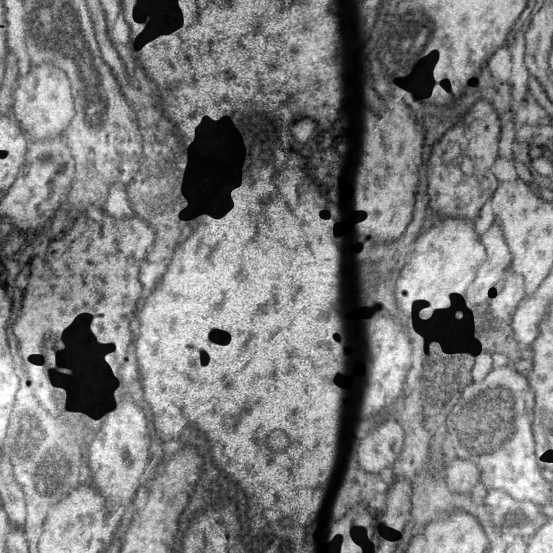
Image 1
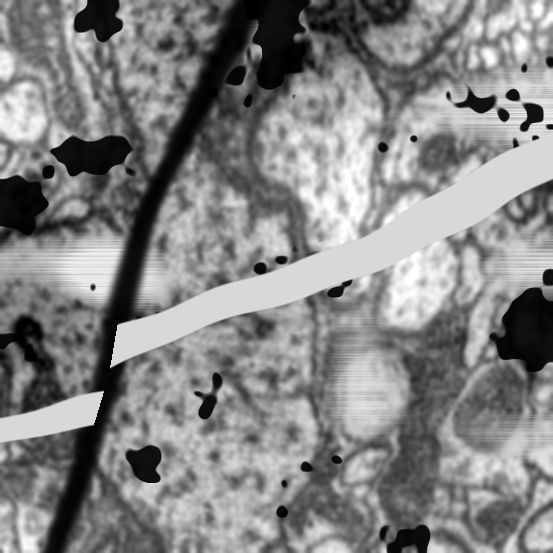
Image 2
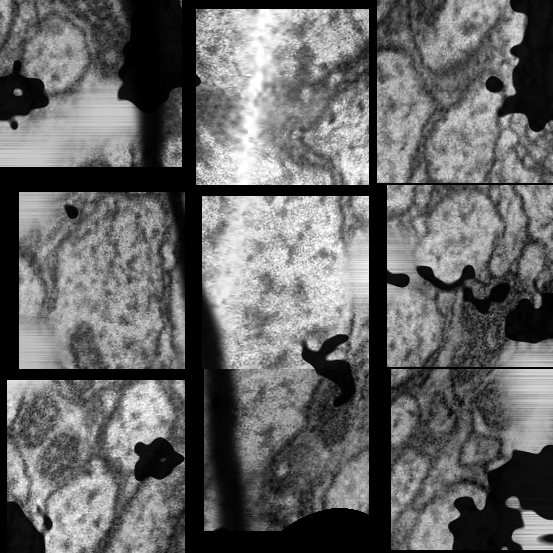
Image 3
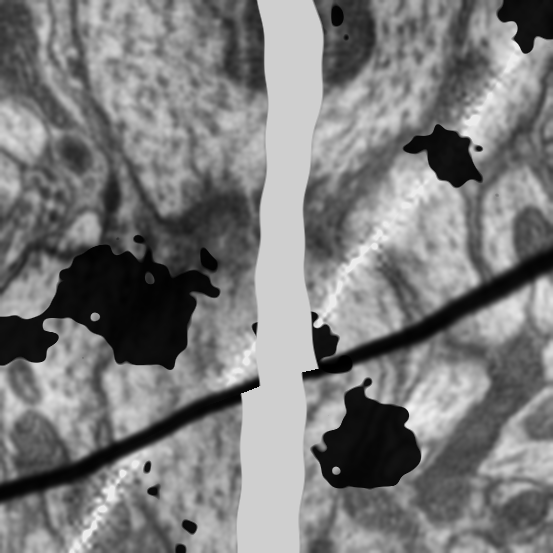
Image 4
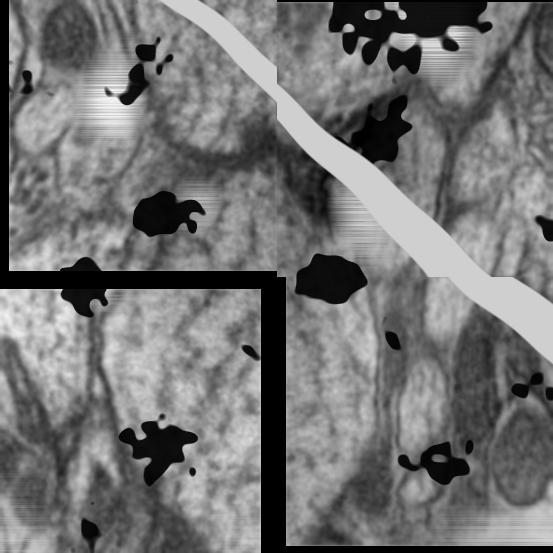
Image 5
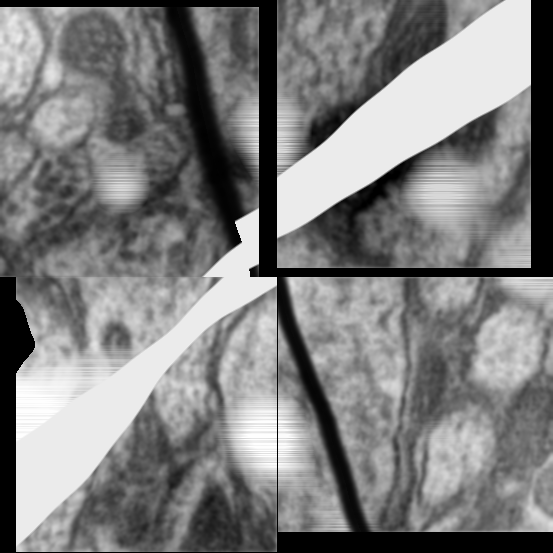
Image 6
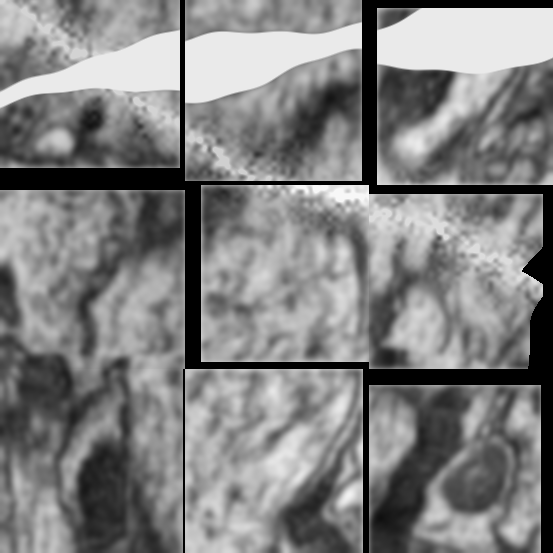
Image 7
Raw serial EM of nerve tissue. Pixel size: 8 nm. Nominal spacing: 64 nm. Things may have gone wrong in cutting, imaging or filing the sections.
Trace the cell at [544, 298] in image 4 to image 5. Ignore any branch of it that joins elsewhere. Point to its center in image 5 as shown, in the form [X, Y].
[508, 270]

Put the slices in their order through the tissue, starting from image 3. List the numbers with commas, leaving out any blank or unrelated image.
3, 1, 5, 6, 2, 7, 4

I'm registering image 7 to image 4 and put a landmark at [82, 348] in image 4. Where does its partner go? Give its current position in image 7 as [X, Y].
[69, 270]

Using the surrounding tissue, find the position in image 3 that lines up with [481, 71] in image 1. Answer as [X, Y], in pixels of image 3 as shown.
[483, 49]

